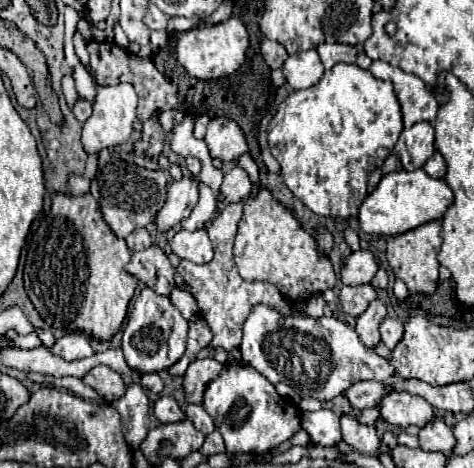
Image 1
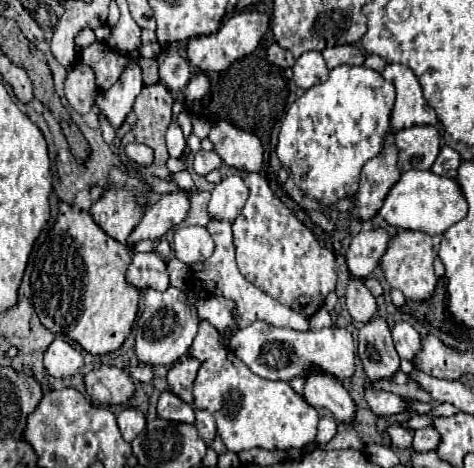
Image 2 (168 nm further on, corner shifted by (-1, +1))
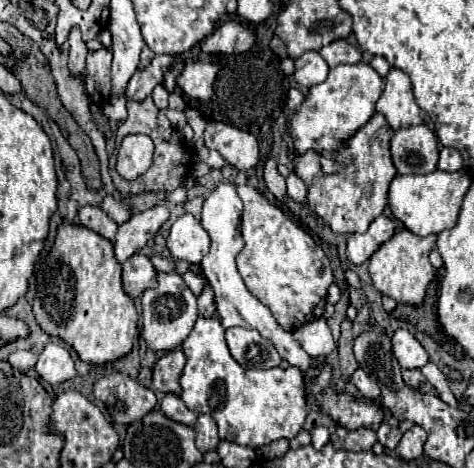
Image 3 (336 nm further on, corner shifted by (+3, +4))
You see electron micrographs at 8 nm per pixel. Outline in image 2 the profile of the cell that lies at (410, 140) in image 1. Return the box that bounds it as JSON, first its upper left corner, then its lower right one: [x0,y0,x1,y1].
[395,126,439,170]

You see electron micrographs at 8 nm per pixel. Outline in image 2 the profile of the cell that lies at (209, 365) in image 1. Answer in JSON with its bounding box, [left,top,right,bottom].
[167,356,199,404]

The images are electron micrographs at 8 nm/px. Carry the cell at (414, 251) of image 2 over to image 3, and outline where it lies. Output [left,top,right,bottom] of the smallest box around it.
[369,229,437,305]

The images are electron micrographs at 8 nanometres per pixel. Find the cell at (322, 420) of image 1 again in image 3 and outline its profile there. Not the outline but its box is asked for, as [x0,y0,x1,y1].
[311,425,329,449]

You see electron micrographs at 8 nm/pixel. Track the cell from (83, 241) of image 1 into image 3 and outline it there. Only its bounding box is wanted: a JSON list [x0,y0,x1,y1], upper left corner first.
[33,221,137,363]

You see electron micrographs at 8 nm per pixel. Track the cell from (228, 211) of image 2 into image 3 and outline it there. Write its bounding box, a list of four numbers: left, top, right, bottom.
[201,183,323,383]

